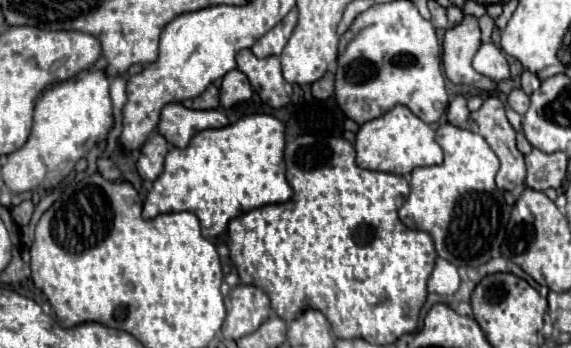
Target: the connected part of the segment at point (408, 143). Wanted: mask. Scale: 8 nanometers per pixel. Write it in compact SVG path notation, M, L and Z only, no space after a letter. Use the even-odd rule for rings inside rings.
M396 106L384 116L360 126L356 134L356 144L354 144L356 154L358 154L356 162L360 164L360 168L410 176L414 168L436 166L442 162L442 148L436 144L434 136L436 132L432 126L424 124L408 108Z

